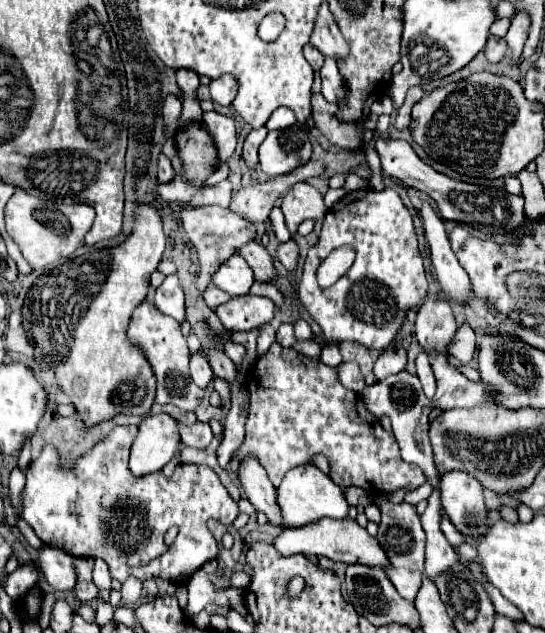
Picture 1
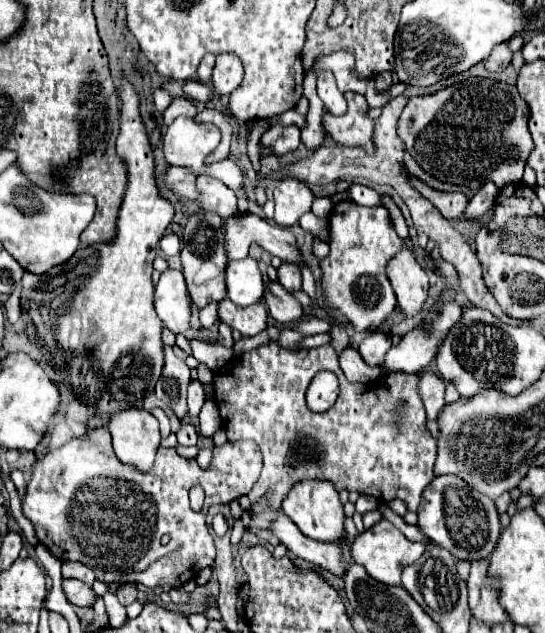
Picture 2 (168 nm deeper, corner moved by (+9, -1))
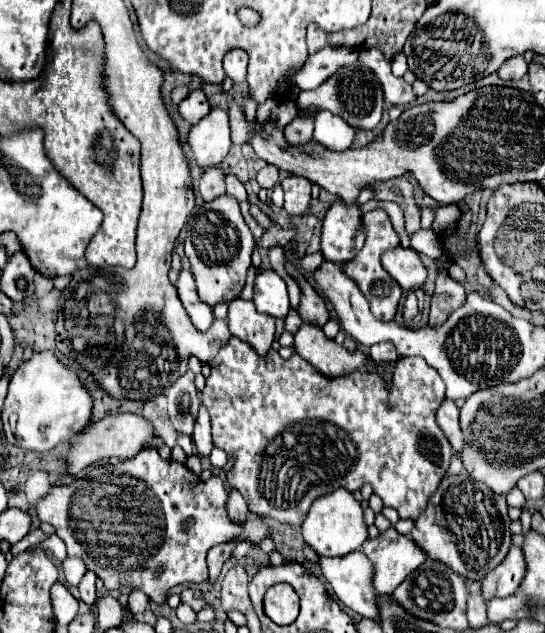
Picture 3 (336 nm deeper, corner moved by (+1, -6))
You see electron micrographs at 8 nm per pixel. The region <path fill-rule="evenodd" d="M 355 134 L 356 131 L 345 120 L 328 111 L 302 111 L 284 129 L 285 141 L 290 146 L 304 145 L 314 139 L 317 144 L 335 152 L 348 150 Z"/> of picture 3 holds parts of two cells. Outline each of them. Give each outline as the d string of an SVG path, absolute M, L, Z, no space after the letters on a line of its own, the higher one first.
M302 111L300 117L310 120L314 124L314 139L317 144L335 152L348 150L354 142L356 131L349 124L345 123L341 117L333 115L328 111Z
M298 116L291 123L287 124L284 129L285 141L290 146L307 144L312 140L314 134L314 124L308 119Z

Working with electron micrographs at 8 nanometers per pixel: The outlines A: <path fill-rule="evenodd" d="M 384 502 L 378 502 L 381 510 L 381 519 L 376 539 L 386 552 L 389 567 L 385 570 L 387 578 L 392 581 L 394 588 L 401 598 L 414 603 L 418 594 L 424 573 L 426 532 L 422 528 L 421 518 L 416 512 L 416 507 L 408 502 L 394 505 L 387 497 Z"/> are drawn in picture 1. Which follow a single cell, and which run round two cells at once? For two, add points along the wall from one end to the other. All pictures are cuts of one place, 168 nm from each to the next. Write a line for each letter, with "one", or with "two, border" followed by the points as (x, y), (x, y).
A: one

